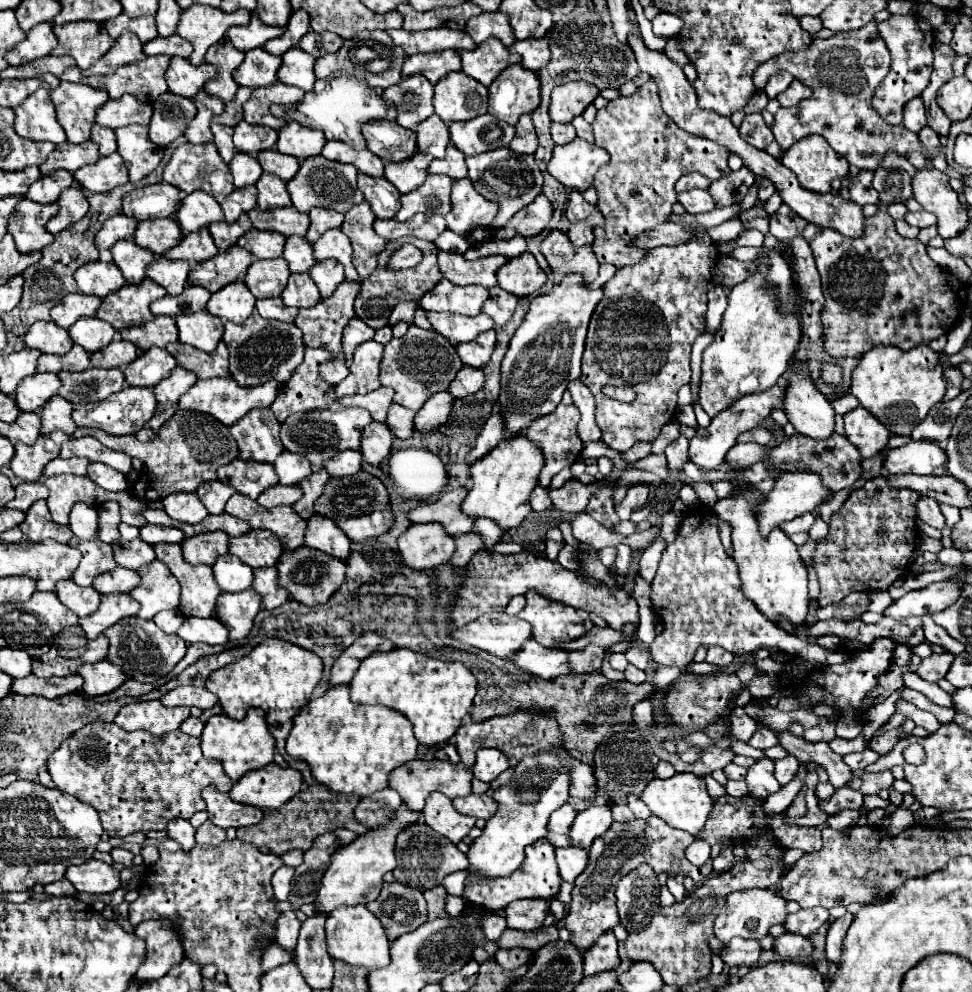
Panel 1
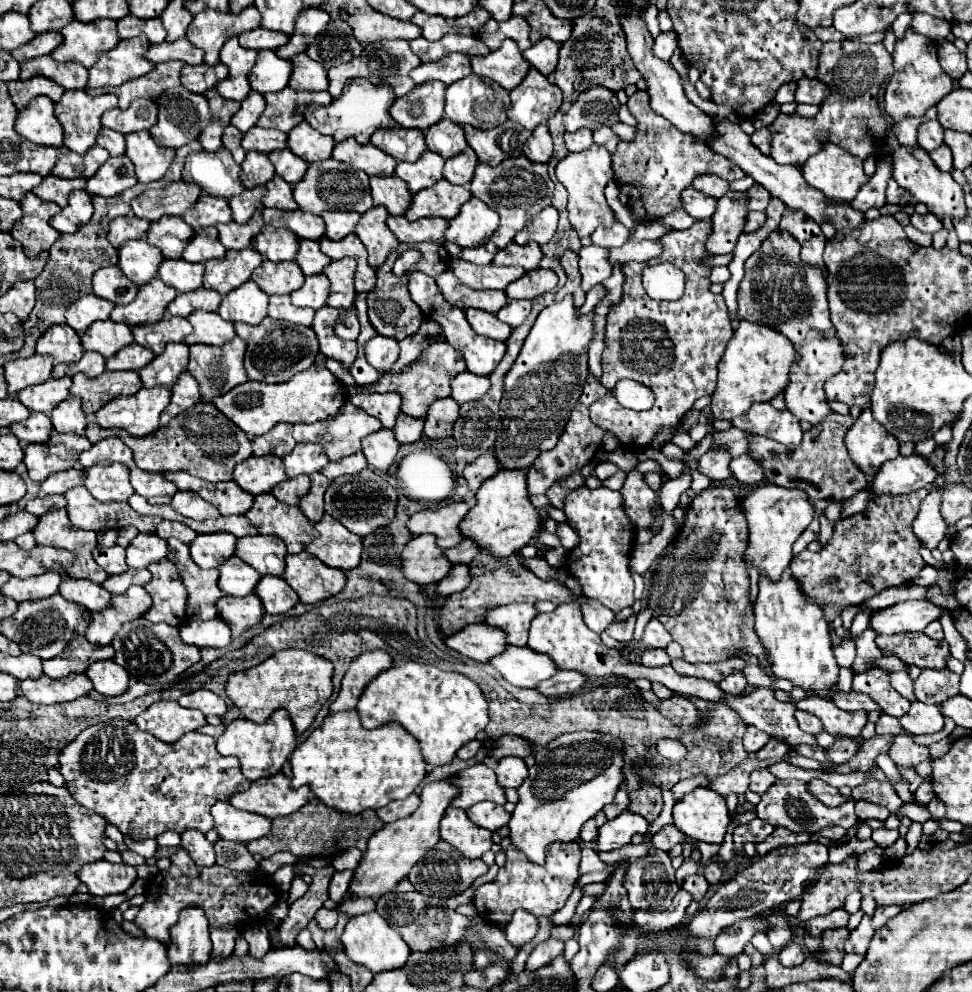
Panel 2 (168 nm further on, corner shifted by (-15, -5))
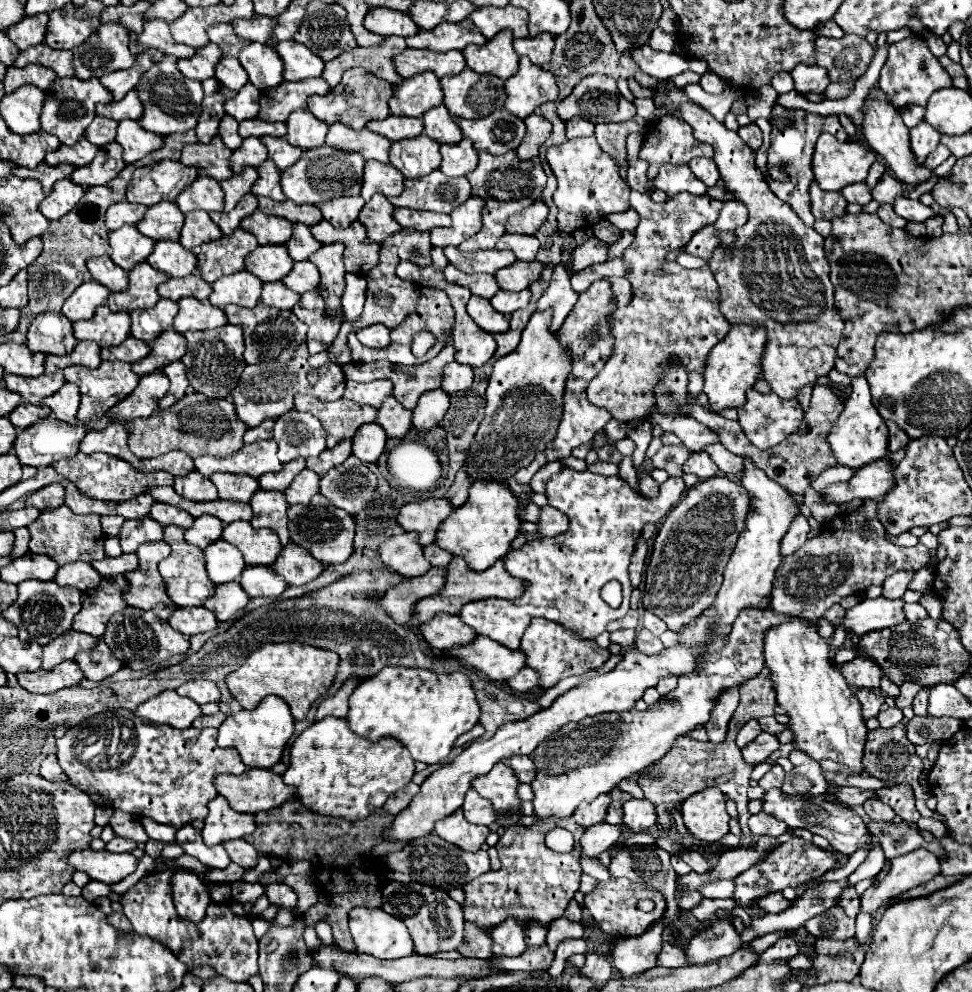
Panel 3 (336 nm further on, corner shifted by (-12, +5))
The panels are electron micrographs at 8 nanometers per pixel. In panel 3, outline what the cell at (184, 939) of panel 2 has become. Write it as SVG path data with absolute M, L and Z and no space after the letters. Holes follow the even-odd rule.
M178 871L172 877L176 913L186 923L200 923L212 903L208 887L192 871Z

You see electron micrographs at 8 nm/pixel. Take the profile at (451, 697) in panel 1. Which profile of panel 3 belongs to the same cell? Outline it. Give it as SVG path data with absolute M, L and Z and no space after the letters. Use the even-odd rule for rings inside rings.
M384 667L374 677L364 679L354 689L354 693L350 695L350 711L346 719L350 723L350 729L354 729L354 733L370 741L378 741L388 735L396 737L400 739L402 745L408 747L414 761L422 761L430 765L430 763L444 761L454 741L480 721L480 707L478 707L470 679L460 671L440 675L422 667Z

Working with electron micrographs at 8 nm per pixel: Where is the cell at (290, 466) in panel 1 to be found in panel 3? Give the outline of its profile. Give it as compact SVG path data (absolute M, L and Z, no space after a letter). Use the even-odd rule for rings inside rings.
M290 411L276 419L274 441L278 443L278 459L288 463L298 457L318 457L326 449L326 433L310 413Z

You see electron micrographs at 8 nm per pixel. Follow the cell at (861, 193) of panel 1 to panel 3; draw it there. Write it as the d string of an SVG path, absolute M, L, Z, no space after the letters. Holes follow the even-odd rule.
M854 183L854 185L848 185L842 189L842 195L846 197L848 203L860 203L860 205L866 205L872 201L872 195L870 195L870 187L868 183Z

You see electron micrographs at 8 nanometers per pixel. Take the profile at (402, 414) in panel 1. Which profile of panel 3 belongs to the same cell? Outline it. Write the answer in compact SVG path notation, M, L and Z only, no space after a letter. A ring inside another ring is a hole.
M388 397L388 401L378 409L376 423L384 427L388 437L402 439L412 427L412 411L404 409L394 397Z

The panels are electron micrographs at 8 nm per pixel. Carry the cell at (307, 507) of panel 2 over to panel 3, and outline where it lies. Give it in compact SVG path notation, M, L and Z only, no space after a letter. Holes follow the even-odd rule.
M304 469L302 473L298 473L298 477L292 481L292 485L284 491L286 493L286 501L288 503L308 505L312 495L316 495L318 489L320 489L318 483L320 483L320 475L316 475L310 469Z

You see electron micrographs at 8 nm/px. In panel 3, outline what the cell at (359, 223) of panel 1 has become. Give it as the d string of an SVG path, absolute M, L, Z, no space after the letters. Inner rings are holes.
M376 193L376 197L372 197L360 211L360 223L366 227L366 233L372 241L378 241L382 243L386 237L390 237L392 233L400 231L402 227L394 221L392 217L392 203Z

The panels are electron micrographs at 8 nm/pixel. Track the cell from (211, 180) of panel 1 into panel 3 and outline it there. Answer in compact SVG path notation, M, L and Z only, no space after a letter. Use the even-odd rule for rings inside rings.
M214 135L210 143L186 145L182 149L180 161L184 165L196 167L200 175L212 177L216 181L224 181L234 175L230 167L230 157L232 157L232 151L220 141L218 135Z

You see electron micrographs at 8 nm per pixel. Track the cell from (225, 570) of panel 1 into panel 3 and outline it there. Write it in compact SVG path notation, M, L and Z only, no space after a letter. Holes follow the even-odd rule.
M224 539L204 549L204 555L206 555L206 571L216 585L236 581L246 567L240 549L228 545Z

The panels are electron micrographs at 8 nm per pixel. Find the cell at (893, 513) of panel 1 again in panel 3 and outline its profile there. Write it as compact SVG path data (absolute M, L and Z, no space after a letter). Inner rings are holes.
M864 499L864 505L848 515L838 515L820 535L808 539L796 553L784 557L780 569L776 569L776 581L772 587L772 611L780 615L798 615L810 621L820 619L840 599L862 593L872 585L900 571L918 571L928 565L930 553L924 545L900 547L888 541L888 533L878 519L874 499Z

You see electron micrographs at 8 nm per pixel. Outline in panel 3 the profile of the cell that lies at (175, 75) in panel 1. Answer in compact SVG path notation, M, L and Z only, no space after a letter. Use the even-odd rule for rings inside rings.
M208 45L204 49L198 49L194 57L190 59L178 59L178 69L182 71L184 77L188 79L196 79L196 81L204 81L208 77L214 77L215 67L220 63L222 53L220 47L216 45Z

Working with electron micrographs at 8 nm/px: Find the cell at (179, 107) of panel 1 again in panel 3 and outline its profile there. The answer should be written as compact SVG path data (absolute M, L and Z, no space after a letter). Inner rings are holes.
M164 57L164 61L152 65L148 73L140 79L136 85L136 91L140 93L140 101L144 105L144 115L140 119L142 127L146 131L158 133L158 135L168 135L176 131L188 131L194 129L200 113L202 113L202 85L200 81L186 79L178 67L176 67L176 57Z

